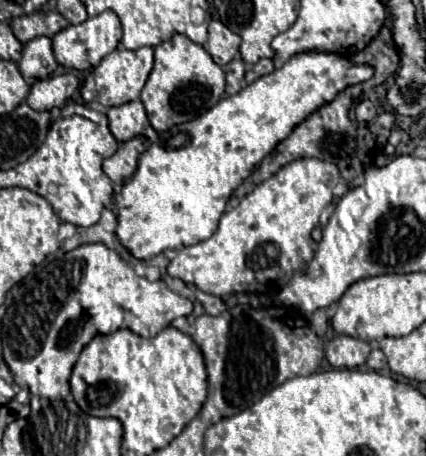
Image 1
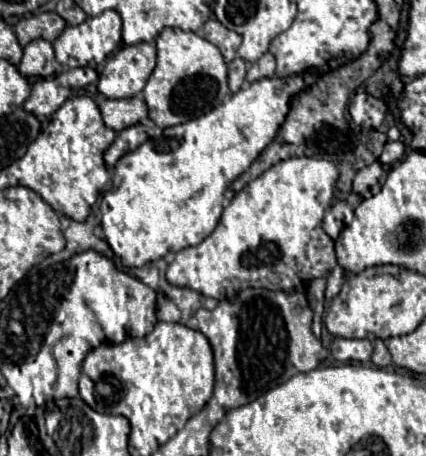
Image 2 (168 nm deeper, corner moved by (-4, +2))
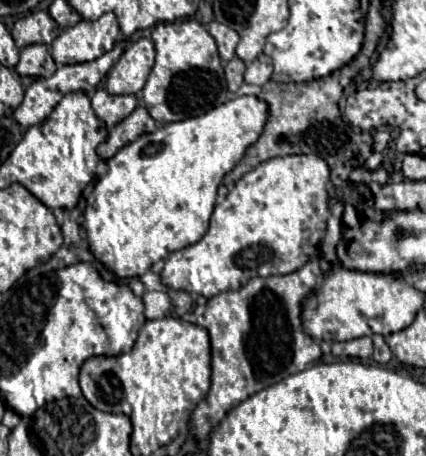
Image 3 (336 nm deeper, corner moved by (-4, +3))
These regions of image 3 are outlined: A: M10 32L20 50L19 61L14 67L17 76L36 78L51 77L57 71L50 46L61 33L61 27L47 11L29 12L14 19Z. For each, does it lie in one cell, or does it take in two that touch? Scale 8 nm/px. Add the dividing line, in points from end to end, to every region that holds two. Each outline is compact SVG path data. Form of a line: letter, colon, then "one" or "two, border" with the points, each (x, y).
A: two, border (49, 47), (46, 44), (37, 42), (26, 44), (20, 50)

